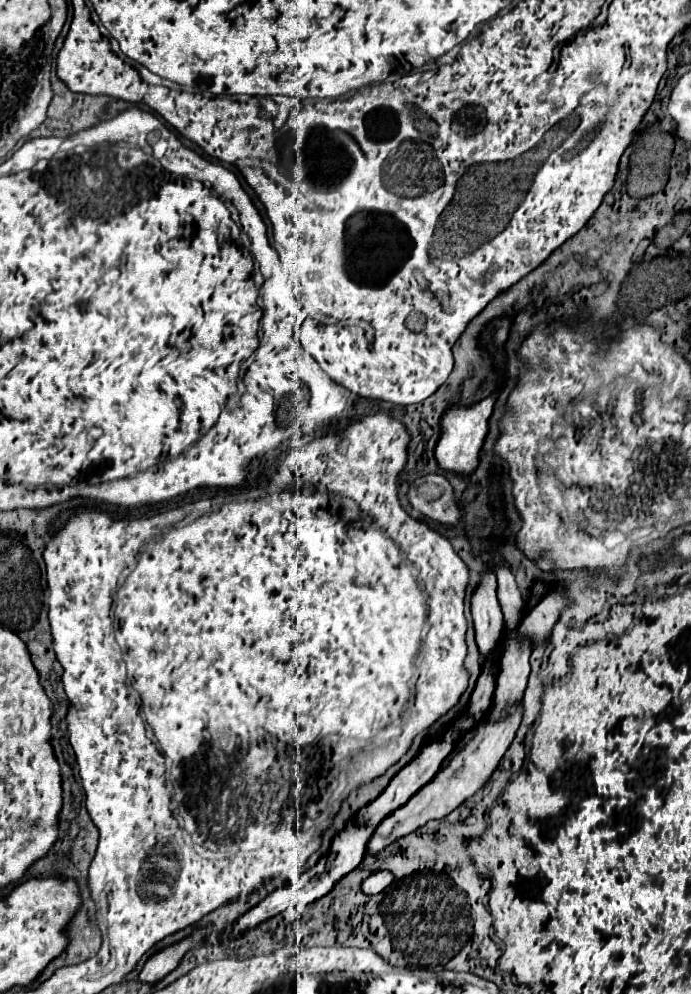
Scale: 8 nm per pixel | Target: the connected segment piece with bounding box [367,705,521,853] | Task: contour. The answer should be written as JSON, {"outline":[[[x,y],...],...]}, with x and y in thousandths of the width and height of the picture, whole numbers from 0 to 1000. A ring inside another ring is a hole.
{"outline":[[[754,709],[742,711],[737,715],[737,721],[719,727],[702,727],[702,723],[687,731],[687,741],[676,747],[676,752],[670,756],[664,756],[653,768],[647,772],[641,772],[612,794],[606,794],[583,812],[577,812],[575,816],[569,816],[543,836],[543,840],[537,842],[534,850],[531,850],[531,858],[548,858],[548,854],[560,852],[566,846],[598,838],[601,834],[606,834],[612,828],[618,828],[621,824],[638,824],[647,818],[653,818],[656,814],[661,814],[670,806],[676,806],[679,802],[685,802],[690,796],[699,794],[699,790],[708,786],[708,782],[713,780],[713,776],[719,774],[725,762],[731,760],[731,756],[737,754],[745,735],[754,727]]]}

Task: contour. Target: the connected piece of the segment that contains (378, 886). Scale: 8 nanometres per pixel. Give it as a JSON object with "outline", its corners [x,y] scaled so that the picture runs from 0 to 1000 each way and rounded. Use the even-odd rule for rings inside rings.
{"outline":[[[543,876],[543,878],[537,878],[531,884],[522,886],[522,896],[525,896],[528,900],[551,898],[566,886],[569,886],[569,882],[566,882],[563,876]]]}

